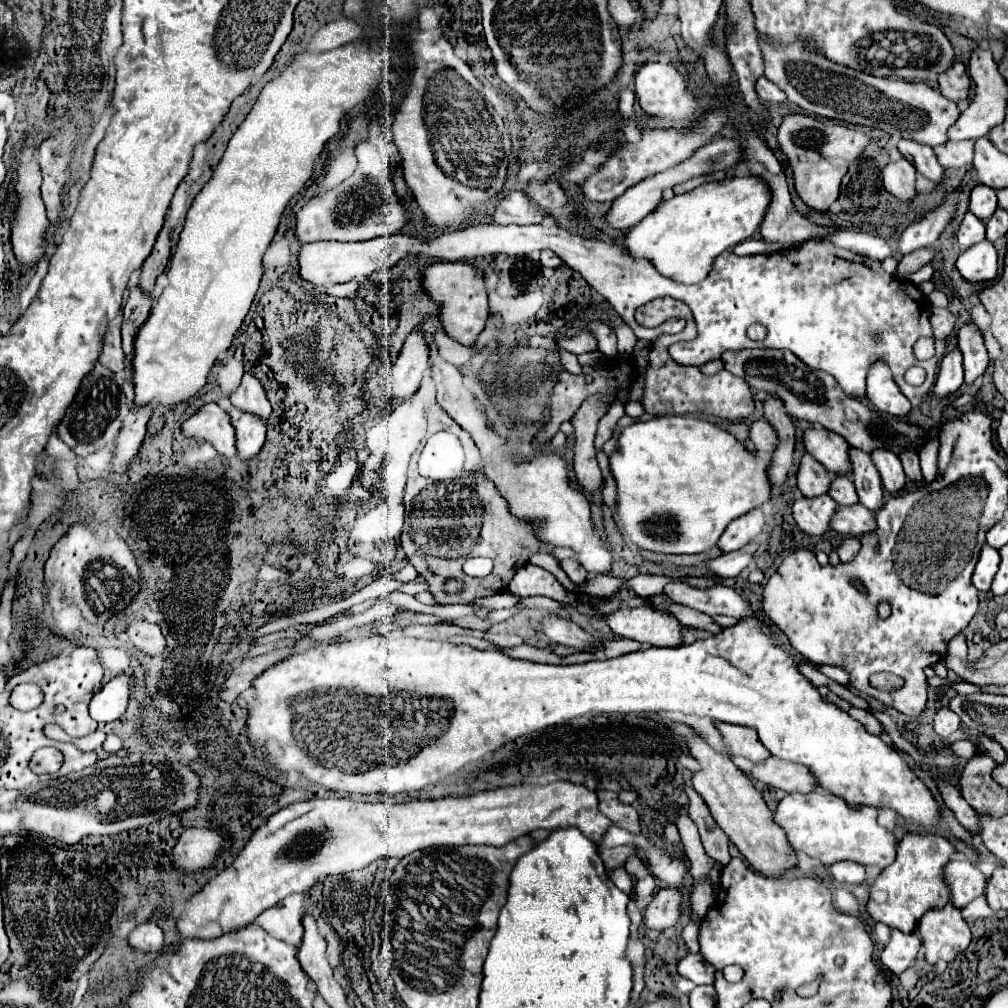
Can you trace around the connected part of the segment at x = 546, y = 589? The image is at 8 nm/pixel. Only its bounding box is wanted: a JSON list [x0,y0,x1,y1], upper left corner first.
[508,565,598,615]

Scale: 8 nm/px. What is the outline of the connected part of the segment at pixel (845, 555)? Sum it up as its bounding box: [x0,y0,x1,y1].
[836,537,860,563]

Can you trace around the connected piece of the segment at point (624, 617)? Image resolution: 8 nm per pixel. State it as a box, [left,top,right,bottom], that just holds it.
[606,607,682,647]

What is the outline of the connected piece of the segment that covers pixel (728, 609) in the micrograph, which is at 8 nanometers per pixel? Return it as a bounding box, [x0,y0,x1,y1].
[664,581,752,619]

